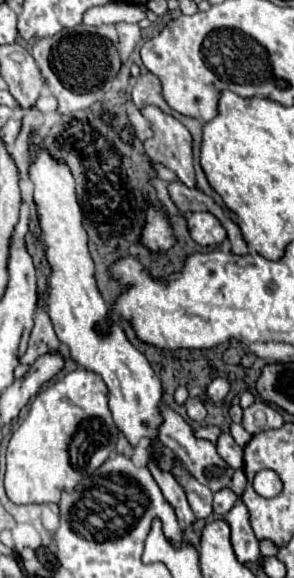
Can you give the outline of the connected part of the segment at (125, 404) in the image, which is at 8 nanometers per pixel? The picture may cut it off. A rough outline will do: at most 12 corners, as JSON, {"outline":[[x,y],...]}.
{"outline":[[31,148],[47,246],[47,314],[71,358],[109,386],[119,432],[163,472],[161,382],[107,314],[67,166]]}

